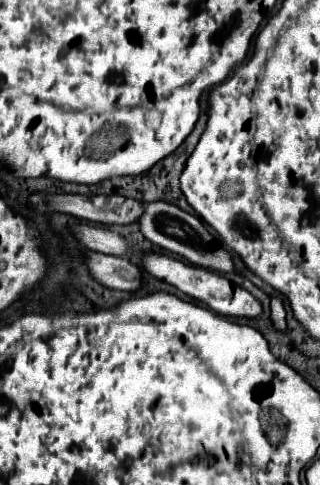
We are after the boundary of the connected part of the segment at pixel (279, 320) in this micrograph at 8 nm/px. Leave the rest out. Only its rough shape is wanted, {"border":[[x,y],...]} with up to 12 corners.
{"border":[[272,297],[270,319],[274,329],[286,331],[286,311],[278,297]]}

